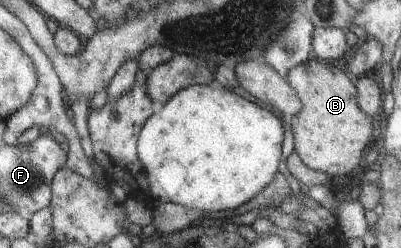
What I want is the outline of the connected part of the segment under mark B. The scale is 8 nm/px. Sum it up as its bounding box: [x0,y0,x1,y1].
[286,58,384,178]

